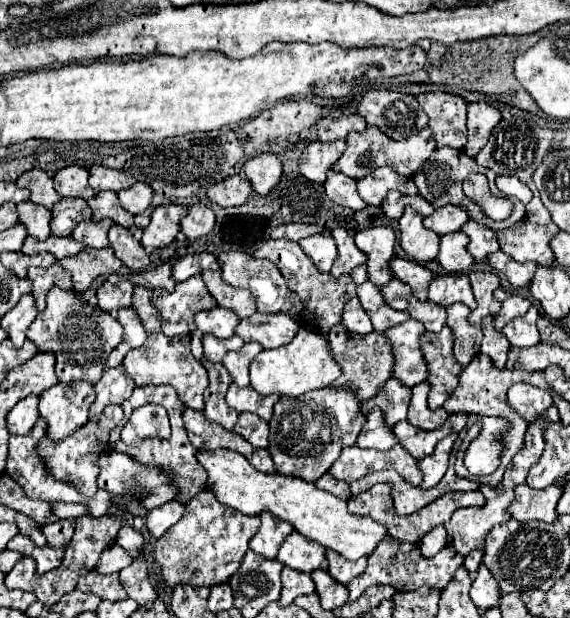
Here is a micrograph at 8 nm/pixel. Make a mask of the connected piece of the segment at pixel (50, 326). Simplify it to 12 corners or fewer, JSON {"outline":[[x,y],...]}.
{"outline":[[53,287],[27,337],[63,383],[97,383],[123,327]]}

